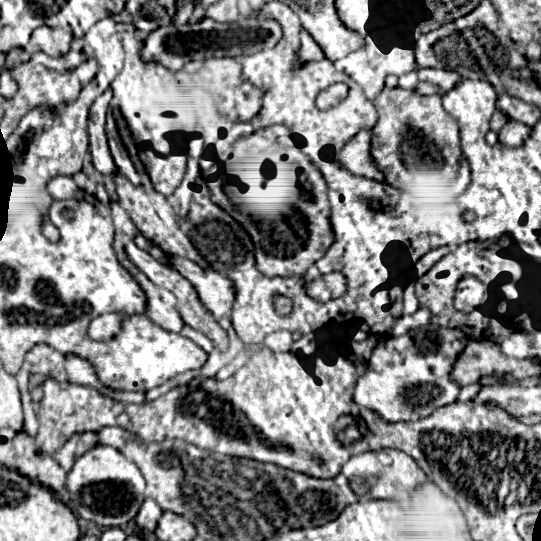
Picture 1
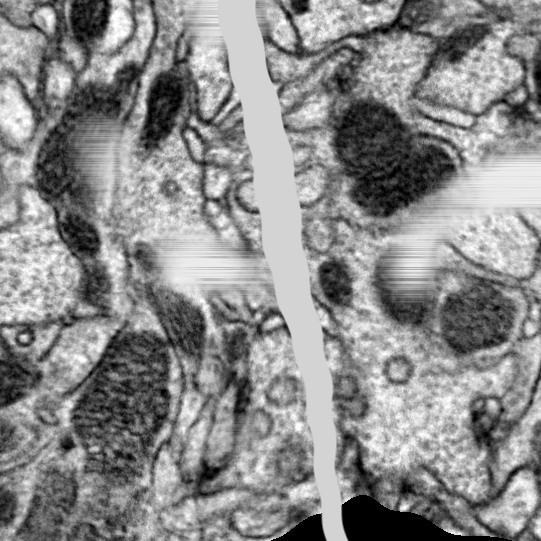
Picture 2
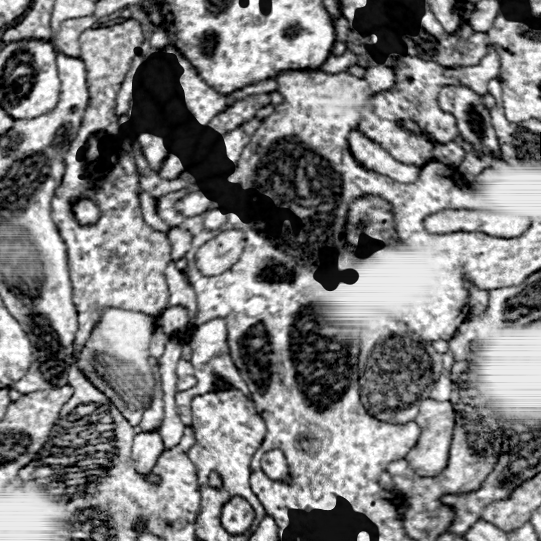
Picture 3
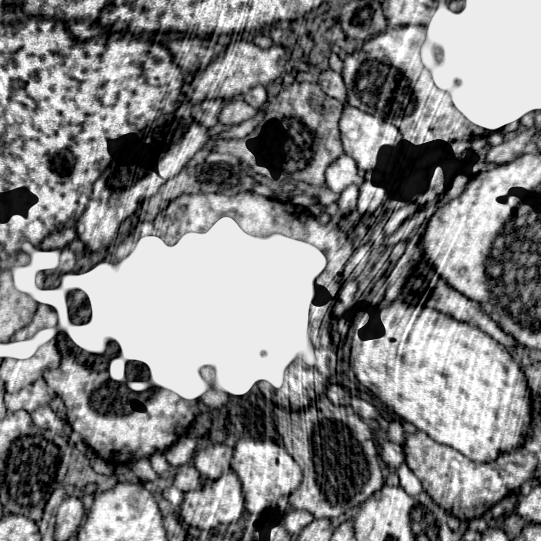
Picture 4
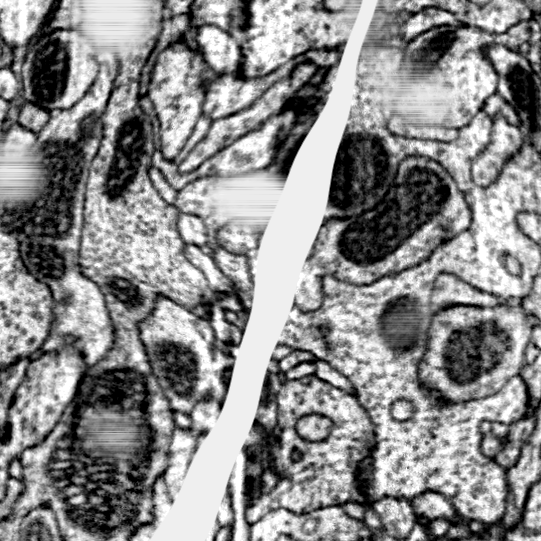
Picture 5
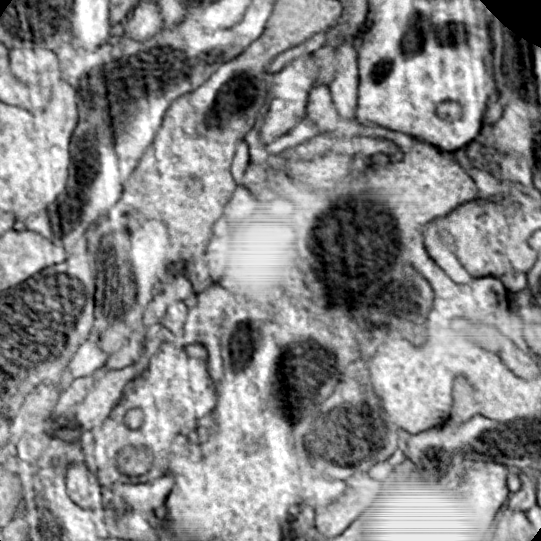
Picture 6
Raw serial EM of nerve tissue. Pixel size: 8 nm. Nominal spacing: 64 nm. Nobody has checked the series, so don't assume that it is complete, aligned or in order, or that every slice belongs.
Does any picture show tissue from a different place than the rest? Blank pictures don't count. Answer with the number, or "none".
4

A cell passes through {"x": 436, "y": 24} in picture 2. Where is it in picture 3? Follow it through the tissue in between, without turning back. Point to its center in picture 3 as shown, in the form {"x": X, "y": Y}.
{"x": 379, "y": 78}

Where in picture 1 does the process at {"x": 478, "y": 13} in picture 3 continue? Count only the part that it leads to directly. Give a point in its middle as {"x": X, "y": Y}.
{"x": 54, "y": 40}

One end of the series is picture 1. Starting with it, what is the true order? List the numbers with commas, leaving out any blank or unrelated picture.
1, 5, 2, 6, 3

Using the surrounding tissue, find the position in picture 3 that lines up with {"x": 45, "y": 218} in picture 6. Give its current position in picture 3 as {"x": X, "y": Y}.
{"x": 34, "y": 377}

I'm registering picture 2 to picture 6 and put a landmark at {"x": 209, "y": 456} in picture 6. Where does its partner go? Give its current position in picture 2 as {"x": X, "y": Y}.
{"x": 368, "y": 401}

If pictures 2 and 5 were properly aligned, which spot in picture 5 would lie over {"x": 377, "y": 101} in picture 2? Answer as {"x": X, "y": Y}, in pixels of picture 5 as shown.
{"x": 363, "y": 127}

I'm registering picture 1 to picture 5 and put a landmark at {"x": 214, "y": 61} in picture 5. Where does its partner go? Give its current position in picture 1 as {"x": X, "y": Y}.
{"x": 121, "y": 328}

